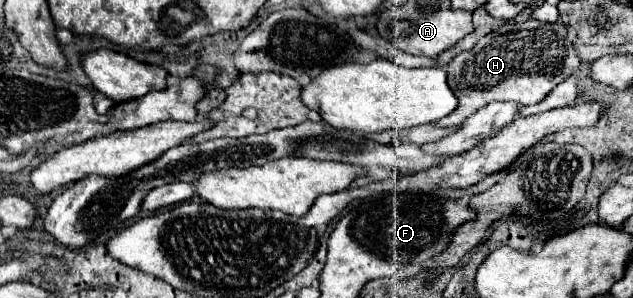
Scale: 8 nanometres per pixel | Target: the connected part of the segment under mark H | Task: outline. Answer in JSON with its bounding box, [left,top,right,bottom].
[367,20,579,144]

